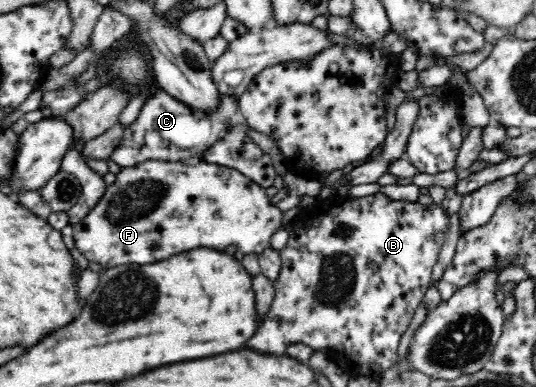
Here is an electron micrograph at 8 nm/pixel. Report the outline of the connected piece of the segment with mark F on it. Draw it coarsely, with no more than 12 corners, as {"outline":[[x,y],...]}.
{"outline":[[206,161],[121,168],[72,225],[109,269],[191,248],[259,256],[266,189]]}

